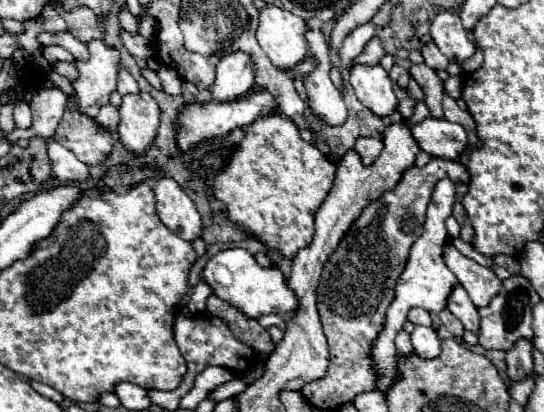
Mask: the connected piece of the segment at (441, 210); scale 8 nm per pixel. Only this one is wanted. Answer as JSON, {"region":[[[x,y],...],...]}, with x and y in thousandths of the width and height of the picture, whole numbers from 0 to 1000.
{"region":[[[813,434],[805,439],[798,473],[790,483],[787,498],[787,517],[783,517],[783,541],[779,541],[779,561],[776,570],[765,580],[765,590],[754,604],[754,624],[750,638],[728,687],[728,726],[721,731],[721,740],[713,745],[710,760],[710,789],[702,799],[702,808],[695,813],[688,842],[684,842],[684,871],[688,886],[695,896],[695,949],[710,954],[724,920],[728,920],[728,842],[724,842],[724,818],[728,808],[739,799],[739,789],[746,784],[746,765],[754,745],[776,745],[776,750],[790,750],[794,760],[809,760],[820,745],[820,731],[827,721],[827,711],[835,706],[835,697],[842,692],[842,677],[835,672],[835,663],[820,648],[820,638],[813,633],[813,600],[824,590],[824,566],[816,551],[820,527],[831,522],[831,498],[835,498],[835,444],[827,434]]]}

